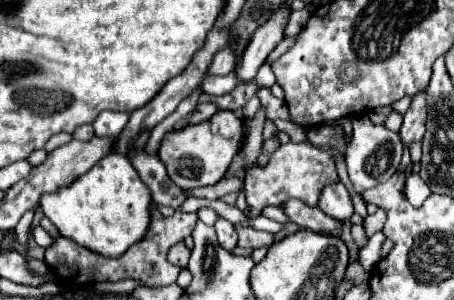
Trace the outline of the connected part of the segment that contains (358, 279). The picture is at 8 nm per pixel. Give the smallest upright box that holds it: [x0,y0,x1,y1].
[345,261,369,284]

